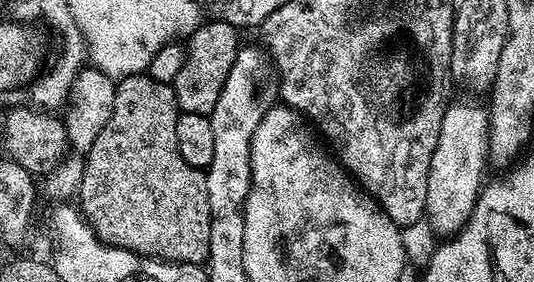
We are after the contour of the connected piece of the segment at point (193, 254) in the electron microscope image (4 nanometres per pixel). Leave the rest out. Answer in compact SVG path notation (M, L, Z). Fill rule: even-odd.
M147 72L119 79L110 120L106 124L106 128L102 128L98 140L94 140L94 144L86 151L84 175L80 181L80 189L78 191L78 199L80 198L78 206L84 217L92 223L96 233L110 246L117 246L123 250L132 250L136 254L142 254L149 258L158 258L162 262L195 262L204 264L208 261L210 230L212 228L208 176L203 169L188 164L182 158L182 152L178 150L178 120L181 113L180 107L176 104L176 93L172 91L169 83L154 80L152 75Z

